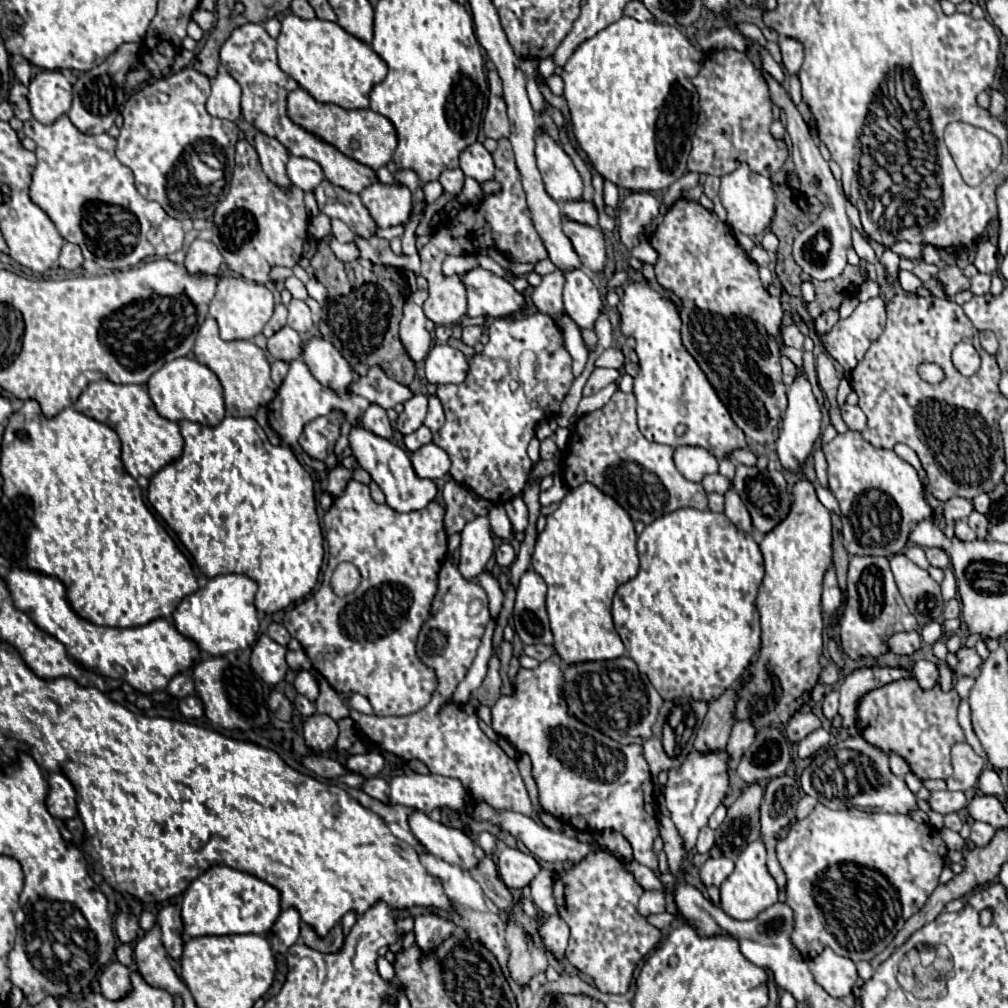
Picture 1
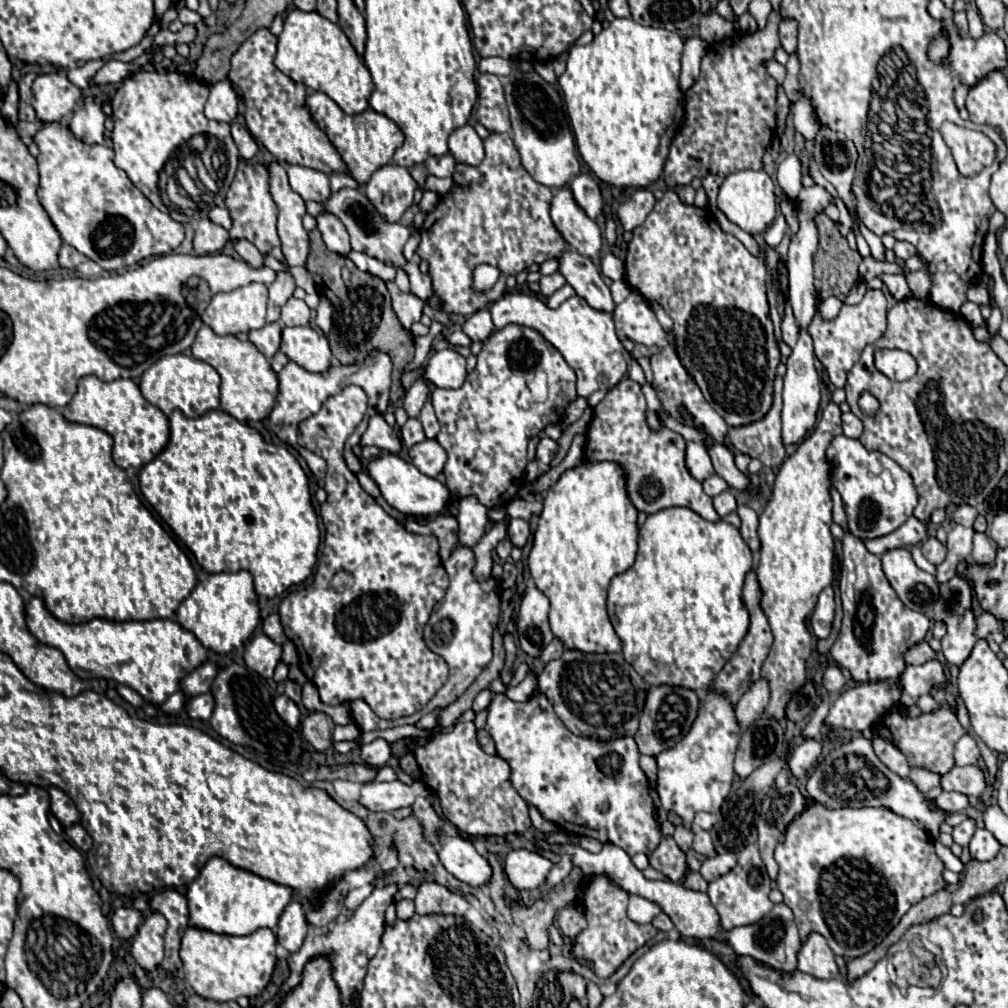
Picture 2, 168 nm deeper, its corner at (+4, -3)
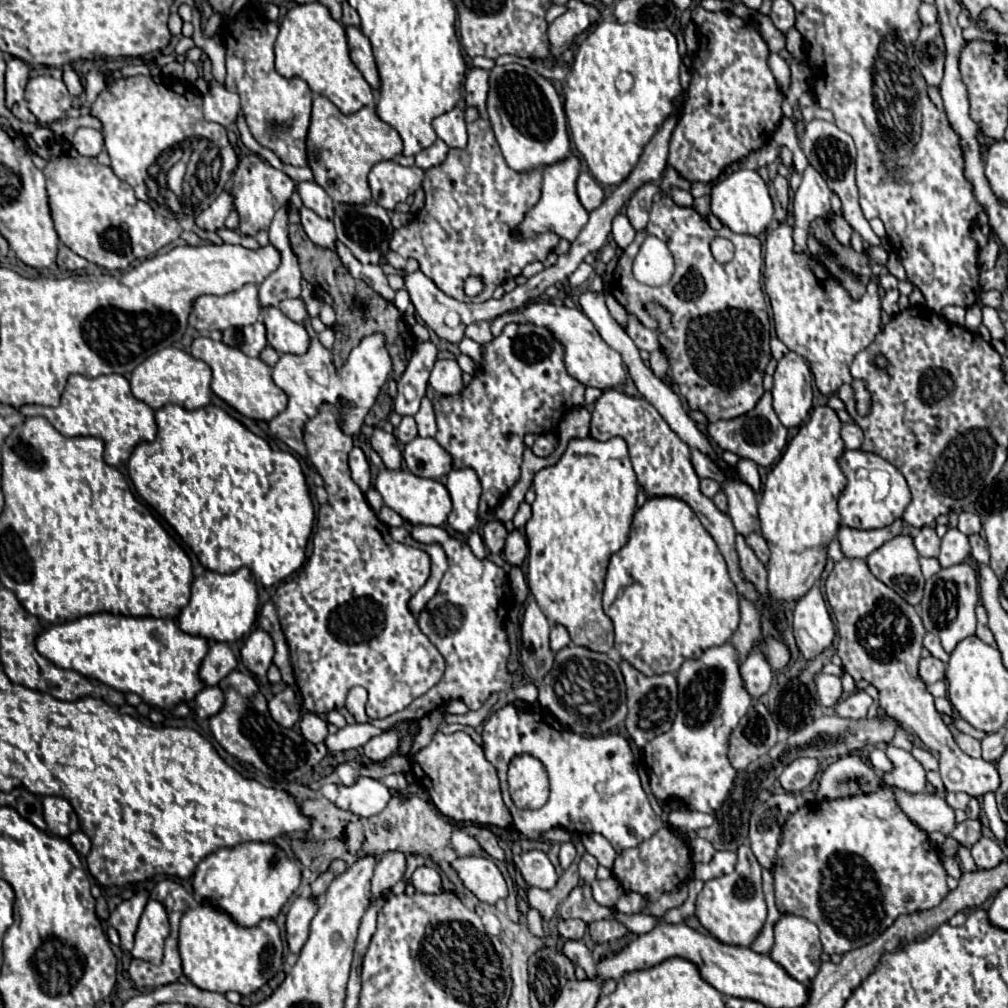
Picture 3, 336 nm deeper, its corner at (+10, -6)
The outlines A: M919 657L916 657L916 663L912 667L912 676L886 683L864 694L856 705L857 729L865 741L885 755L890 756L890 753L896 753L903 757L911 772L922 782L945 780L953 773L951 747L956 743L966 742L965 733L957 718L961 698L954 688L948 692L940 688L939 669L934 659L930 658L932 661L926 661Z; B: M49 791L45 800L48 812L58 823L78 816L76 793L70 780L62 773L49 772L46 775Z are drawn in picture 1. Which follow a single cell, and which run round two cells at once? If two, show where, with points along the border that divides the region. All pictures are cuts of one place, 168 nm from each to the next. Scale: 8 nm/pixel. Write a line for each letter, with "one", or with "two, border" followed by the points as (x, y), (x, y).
A: two, border (912, 676), (924, 688), (938, 682)
B: one

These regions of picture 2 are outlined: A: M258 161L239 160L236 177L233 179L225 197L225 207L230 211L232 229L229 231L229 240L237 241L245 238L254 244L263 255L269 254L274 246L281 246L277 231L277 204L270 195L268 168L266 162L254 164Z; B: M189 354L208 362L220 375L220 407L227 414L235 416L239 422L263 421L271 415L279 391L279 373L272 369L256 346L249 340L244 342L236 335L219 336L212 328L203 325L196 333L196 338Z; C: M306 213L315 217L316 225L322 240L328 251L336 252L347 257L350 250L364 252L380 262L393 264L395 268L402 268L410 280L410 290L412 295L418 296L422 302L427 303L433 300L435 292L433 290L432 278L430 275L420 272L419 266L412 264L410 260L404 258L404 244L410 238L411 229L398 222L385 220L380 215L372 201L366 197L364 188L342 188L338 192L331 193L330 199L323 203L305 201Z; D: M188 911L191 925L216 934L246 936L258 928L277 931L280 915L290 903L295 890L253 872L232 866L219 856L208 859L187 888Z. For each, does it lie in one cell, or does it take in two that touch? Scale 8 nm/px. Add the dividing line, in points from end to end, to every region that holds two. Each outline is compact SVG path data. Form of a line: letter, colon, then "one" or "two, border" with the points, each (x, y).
A: one
B: one
C: two, border (314, 216), (323, 211), (330, 211), (334, 214), (345, 228), (352, 249)
D: one

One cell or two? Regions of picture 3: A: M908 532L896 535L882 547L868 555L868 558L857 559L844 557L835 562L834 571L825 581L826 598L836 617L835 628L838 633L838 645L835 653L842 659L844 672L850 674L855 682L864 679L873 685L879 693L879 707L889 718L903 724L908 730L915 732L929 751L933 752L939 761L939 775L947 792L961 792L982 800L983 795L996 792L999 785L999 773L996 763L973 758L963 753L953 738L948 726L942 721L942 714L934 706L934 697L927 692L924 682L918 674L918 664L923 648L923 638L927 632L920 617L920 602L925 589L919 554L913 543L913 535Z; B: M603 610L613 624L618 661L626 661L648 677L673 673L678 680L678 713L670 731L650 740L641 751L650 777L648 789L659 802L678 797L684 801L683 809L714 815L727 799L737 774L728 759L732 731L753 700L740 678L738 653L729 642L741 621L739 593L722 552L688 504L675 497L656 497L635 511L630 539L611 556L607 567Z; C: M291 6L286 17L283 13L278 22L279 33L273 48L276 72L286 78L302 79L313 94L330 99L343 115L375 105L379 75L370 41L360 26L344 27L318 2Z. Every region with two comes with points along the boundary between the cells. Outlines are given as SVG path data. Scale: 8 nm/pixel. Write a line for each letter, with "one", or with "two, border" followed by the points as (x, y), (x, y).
A: two, border (866, 560), (865, 562), (869, 570), (879, 580), (917, 609)
B: two, border (728, 642), (707, 648), (695, 659), (688, 658), (676, 674)
C: two, border (345, 27), (344, 32), (350, 60), (375, 91)

